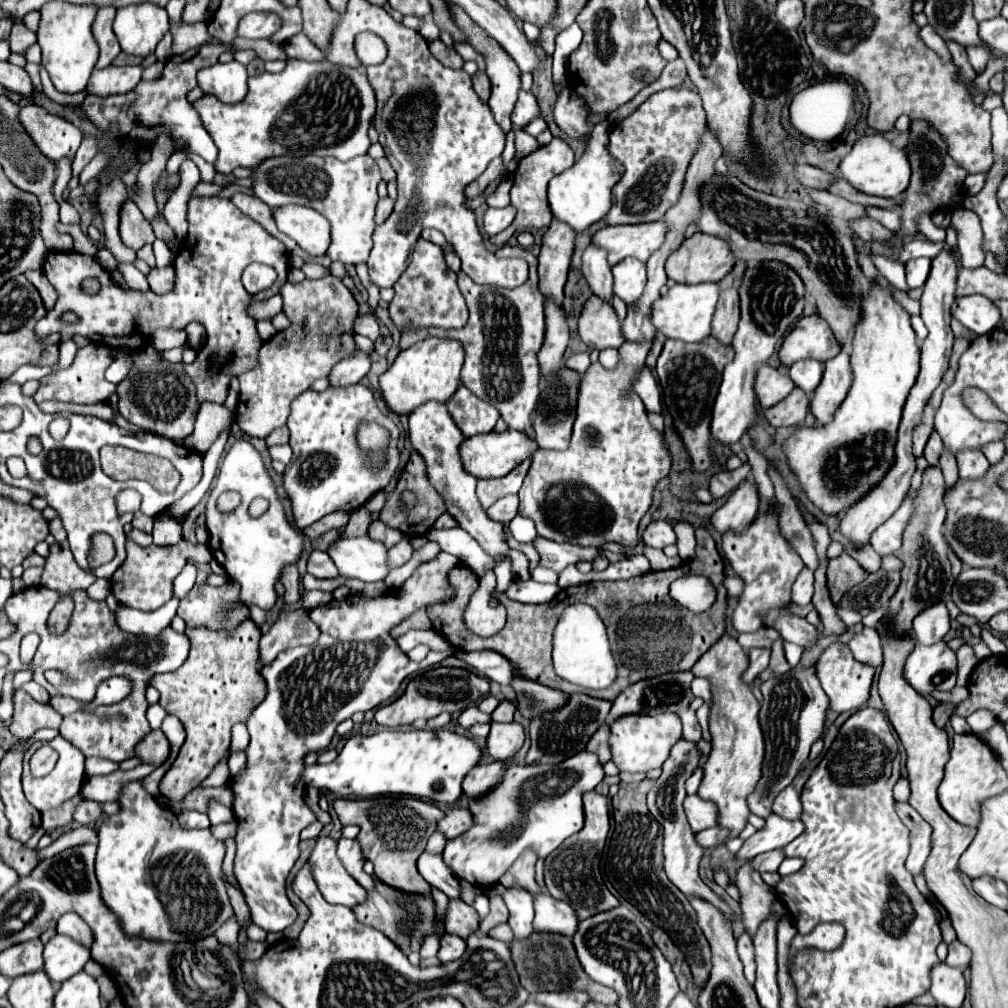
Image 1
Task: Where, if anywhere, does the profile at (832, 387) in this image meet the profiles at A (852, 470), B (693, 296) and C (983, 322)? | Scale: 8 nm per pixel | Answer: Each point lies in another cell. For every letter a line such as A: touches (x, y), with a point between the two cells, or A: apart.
A: touches (847, 392)
B: apart
C: apart

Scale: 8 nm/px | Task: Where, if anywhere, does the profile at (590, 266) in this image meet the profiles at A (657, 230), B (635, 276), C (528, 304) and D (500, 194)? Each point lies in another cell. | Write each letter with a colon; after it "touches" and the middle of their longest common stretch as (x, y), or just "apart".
A: touches (603, 249)
B: touches (613, 279)
C: apart
D: apart

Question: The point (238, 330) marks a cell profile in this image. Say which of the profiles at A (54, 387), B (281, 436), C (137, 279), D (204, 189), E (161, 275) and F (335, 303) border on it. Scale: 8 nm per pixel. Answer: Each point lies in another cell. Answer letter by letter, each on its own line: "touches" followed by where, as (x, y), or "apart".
A: touches (102, 343)
B: apart
C: touches (141, 291)
D: touches (203, 197)
E: touches (173, 287)
F: touches (255, 363)

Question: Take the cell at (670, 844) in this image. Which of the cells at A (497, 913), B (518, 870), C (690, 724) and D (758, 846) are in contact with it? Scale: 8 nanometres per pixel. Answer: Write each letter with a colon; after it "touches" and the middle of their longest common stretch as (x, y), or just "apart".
A: apart
B: apart
C: touches (688, 740)
D: apart

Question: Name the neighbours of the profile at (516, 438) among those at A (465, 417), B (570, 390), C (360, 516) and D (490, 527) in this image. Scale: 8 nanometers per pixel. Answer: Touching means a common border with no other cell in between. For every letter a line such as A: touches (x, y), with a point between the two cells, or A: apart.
A: touches (480, 433)
B: touches (535, 440)
C: apart
D: touches (462, 462)

